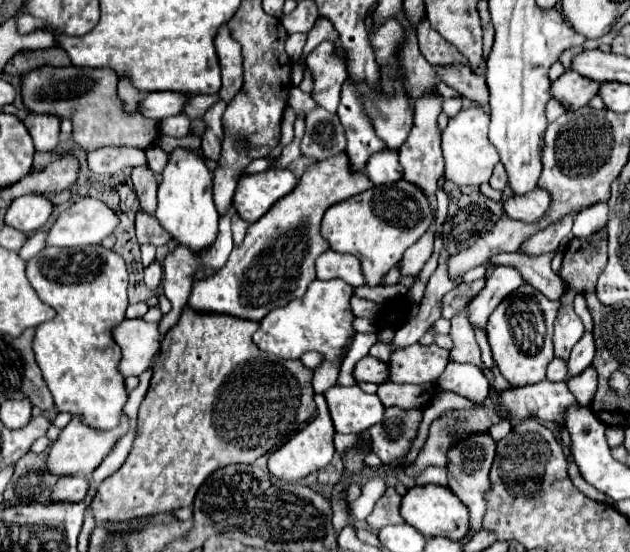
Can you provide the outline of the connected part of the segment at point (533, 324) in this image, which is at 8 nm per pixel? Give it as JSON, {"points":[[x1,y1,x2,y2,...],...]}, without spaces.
{"points":[[521,285,513,295,505,297,491,313,487,323,489,345,501,375,513,385,529,385,545,379,545,369,553,361,553,323,557,319,559,301,549,301,531,285]]}

